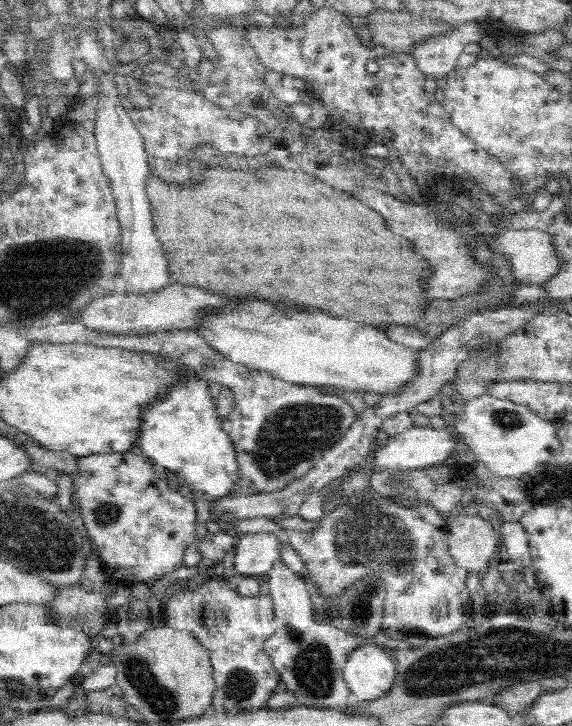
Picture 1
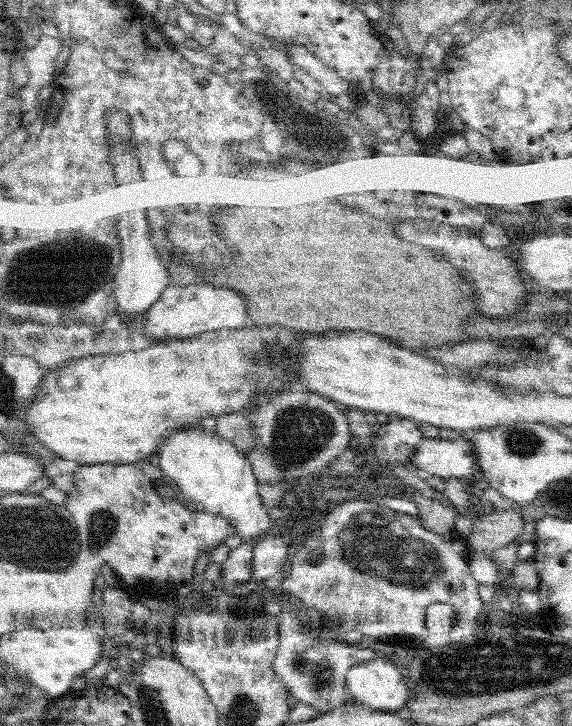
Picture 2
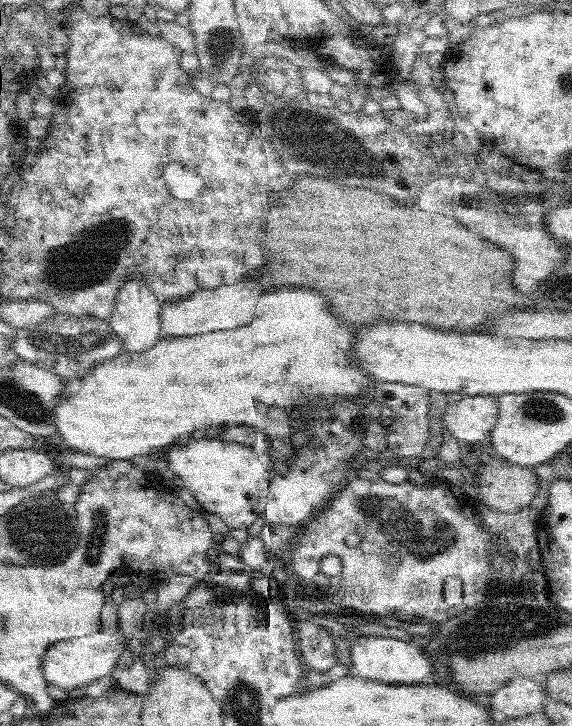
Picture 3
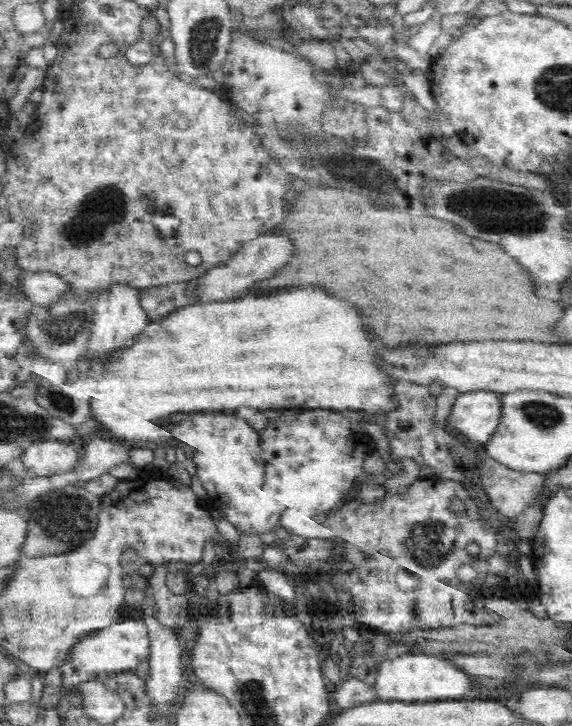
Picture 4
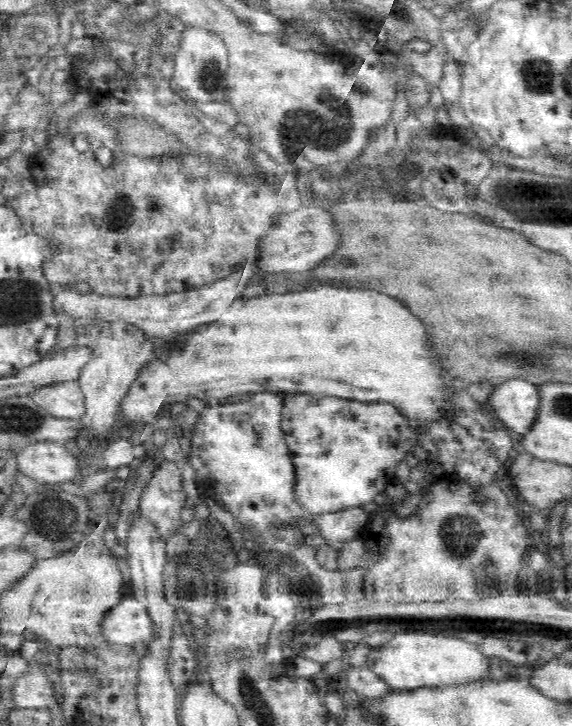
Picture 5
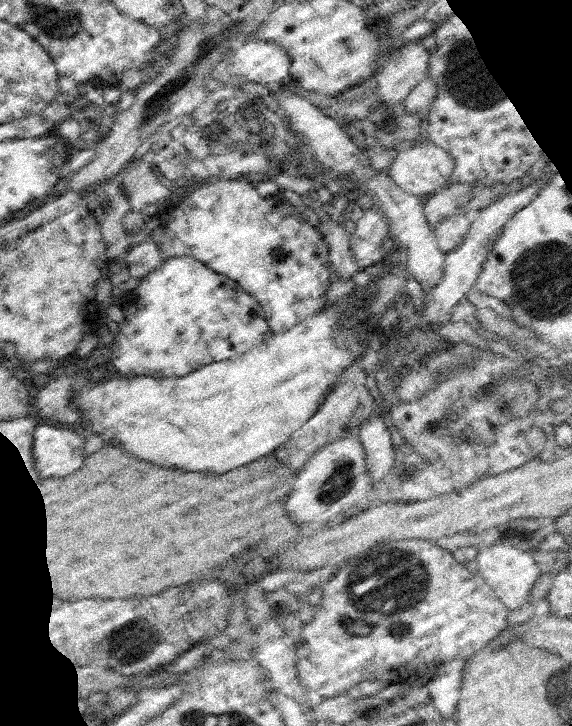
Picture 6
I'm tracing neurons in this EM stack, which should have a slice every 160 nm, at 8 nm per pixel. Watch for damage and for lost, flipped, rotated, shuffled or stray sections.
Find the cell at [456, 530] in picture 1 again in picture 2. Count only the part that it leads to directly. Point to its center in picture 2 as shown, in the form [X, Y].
[493, 532]

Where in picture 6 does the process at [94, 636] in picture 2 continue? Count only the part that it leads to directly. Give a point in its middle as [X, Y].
[263, 64]

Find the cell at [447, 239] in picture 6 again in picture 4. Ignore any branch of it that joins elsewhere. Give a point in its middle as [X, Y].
[67, 395]

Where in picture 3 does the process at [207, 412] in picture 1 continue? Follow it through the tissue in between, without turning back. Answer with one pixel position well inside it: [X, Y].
[233, 480]

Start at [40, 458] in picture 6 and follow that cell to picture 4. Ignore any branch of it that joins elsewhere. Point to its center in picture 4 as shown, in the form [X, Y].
[477, 414]

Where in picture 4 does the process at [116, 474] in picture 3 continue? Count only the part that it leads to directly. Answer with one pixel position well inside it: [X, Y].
[55, 602]

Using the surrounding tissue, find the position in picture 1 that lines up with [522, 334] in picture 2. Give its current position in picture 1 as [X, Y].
[521, 315]

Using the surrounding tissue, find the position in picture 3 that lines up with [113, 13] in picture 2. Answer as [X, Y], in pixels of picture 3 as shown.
[114, 45]

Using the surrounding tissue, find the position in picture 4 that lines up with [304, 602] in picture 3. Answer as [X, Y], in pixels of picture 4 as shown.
[318, 622]

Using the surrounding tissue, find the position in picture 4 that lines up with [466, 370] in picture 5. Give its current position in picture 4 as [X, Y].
[445, 374]

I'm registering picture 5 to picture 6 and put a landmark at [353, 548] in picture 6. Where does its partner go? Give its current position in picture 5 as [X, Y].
[336, 160]

